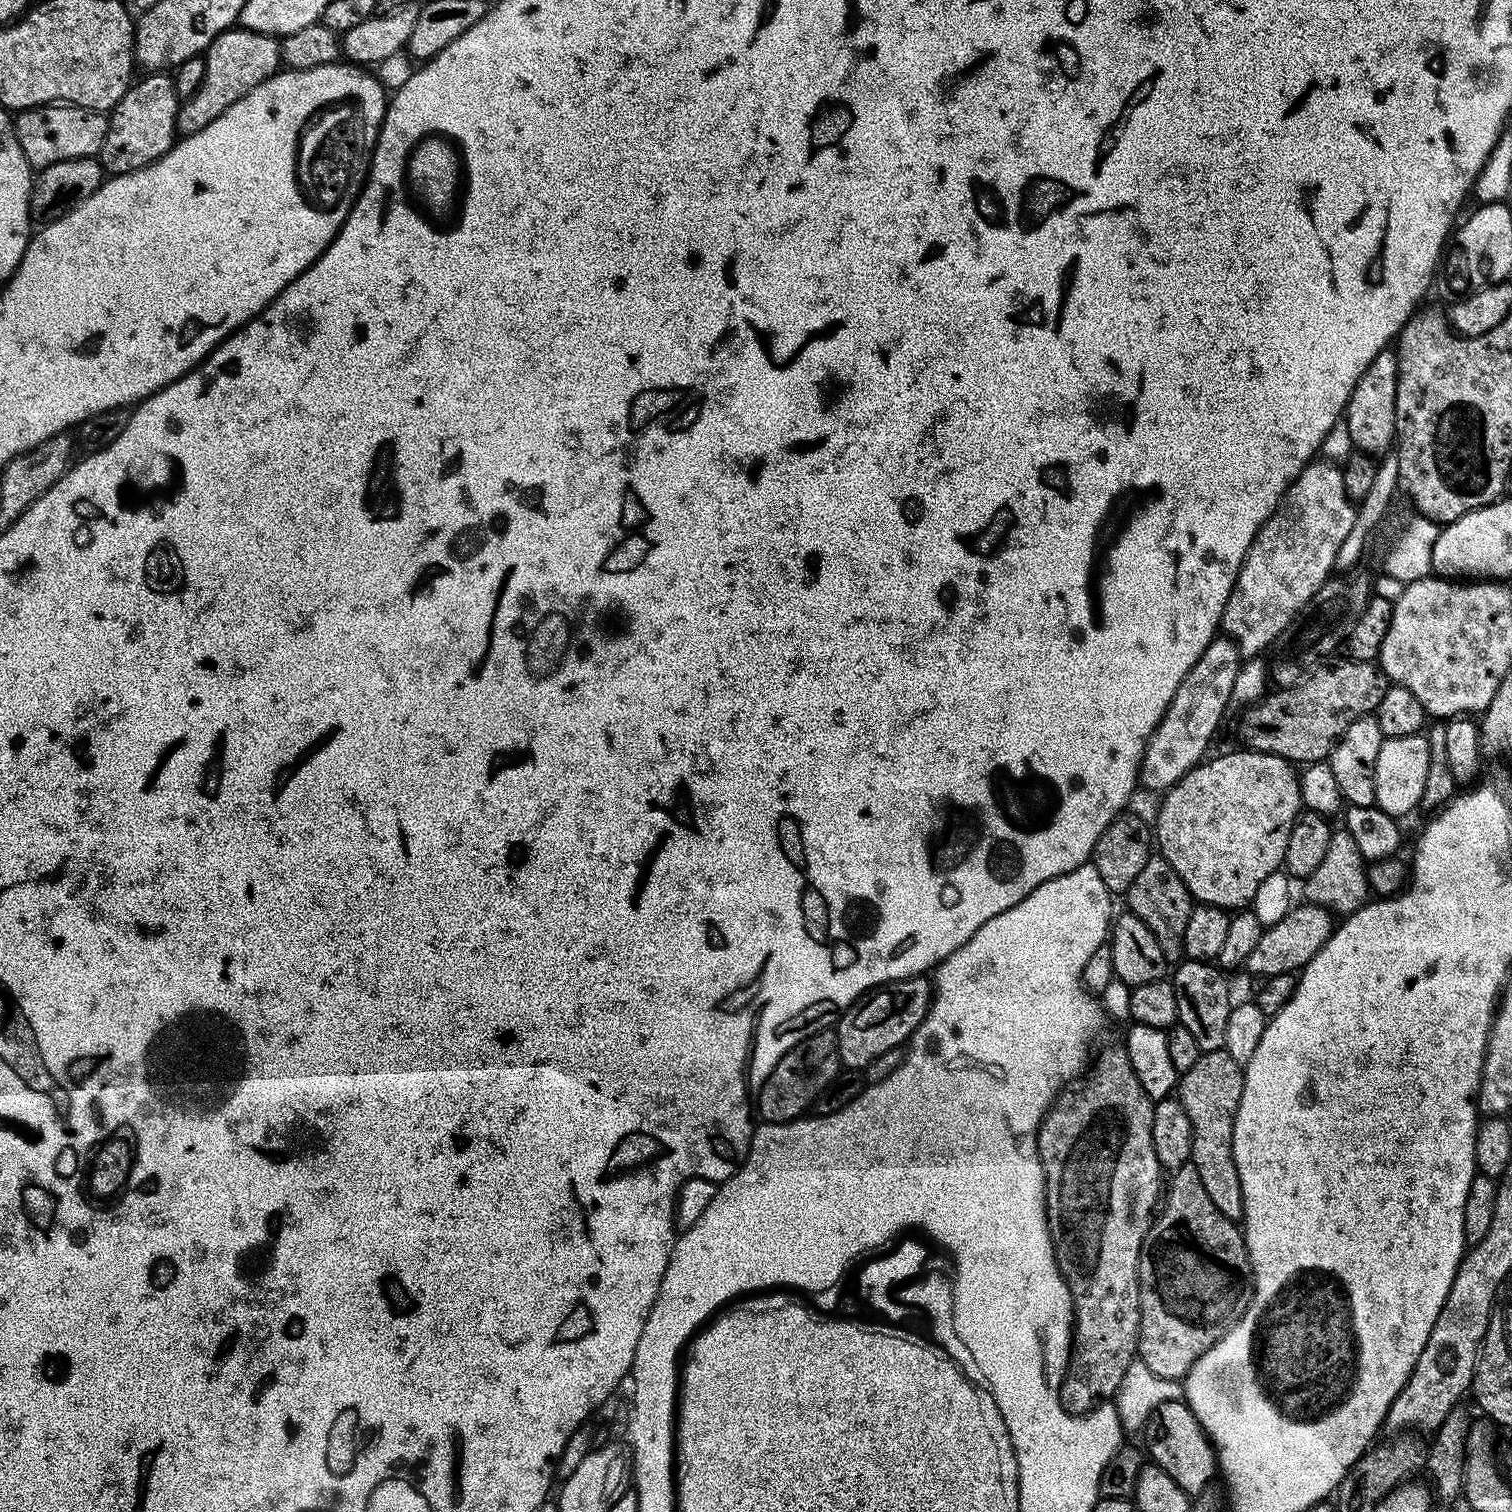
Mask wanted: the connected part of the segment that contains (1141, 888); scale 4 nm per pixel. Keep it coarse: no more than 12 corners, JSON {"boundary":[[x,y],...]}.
{"boundary":[[1154,854],[1129,886],[1127,911],[1165,956],[1179,957],[1194,901]]}

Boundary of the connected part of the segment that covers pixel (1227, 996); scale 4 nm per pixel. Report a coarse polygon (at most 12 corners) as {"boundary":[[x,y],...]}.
{"boundary":[[1215,963],[1171,973],[1178,1023],[1201,1052],[1218,1052],[1234,1005]]}

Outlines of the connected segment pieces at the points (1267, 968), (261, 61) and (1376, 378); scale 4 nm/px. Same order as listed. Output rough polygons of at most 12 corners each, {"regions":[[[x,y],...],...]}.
{"regions":[[[1307,902],[1265,927],[1246,968],[1259,978],[1299,973],[1334,931]],[[233,26],[178,110],[181,137],[210,126],[282,68],[280,40]],[[1382,351],[1342,413],[1353,449],[1376,458],[1396,438],[1398,362]]]}

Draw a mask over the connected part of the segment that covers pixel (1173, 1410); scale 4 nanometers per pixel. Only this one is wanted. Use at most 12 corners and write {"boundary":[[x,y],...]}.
{"boundary":[[1183,1399],[1142,1428],[1147,1459],[1188,1497],[1217,1479],[1216,1449]]}

